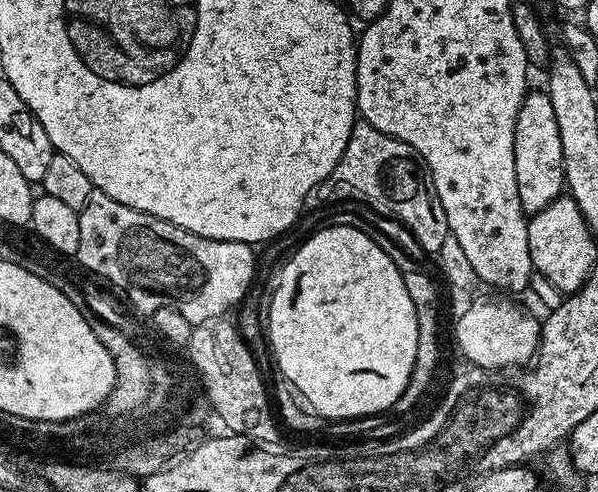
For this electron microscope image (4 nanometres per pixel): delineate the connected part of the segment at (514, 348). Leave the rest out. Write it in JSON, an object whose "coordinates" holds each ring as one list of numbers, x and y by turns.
{"coordinates":[[486,291,467,307,454,327,456,341,469,364,501,370,503,367,527,366,536,356,541,339,541,322,514,303,511,296]]}

